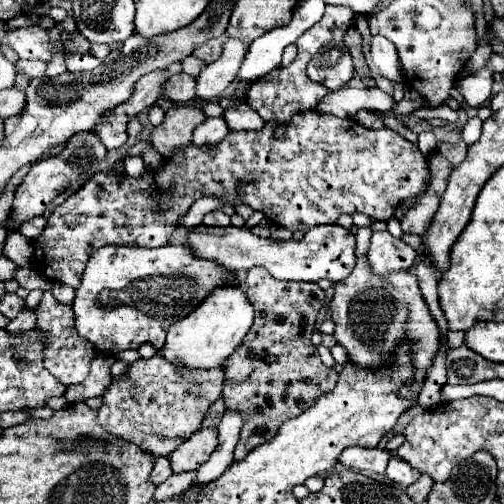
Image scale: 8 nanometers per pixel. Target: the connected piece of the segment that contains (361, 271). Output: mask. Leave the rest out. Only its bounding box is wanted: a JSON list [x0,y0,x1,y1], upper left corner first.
[331,228,441,398]

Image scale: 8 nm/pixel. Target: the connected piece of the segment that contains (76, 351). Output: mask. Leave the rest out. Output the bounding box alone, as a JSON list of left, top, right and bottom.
[35,290,97,386]

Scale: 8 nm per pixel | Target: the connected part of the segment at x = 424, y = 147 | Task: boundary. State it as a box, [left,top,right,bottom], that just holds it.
[417,130,437,156]

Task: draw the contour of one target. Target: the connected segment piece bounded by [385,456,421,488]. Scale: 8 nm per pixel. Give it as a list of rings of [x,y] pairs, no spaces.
[[[391,456],[391,460],[389,460],[389,464],[387,464],[387,470],[385,470],[385,474],[387,474],[387,478],[389,480],[393,480],[393,482],[397,482],[397,484],[401,484],[401,486],[411,486],[421,474],[415,470],[415,468],[411,468],[405,460],[399,460],[397,456]]]

